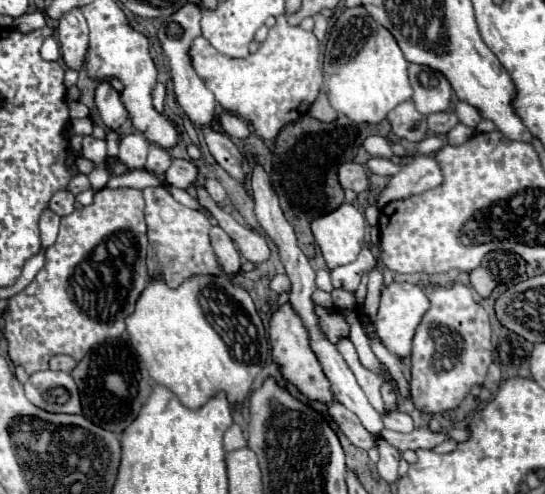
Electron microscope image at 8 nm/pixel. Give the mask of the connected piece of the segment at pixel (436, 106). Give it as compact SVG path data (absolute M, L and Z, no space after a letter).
M411 63L409 81L413 87L413 103L419 113L431 115L431 113L447 111L451 101L451 85L443 77L443 73L425 65Z

